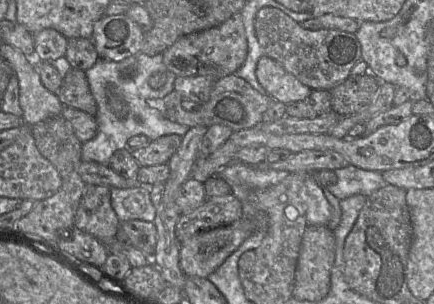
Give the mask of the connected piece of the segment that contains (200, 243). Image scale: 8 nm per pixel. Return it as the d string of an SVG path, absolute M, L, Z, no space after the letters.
M241 217L235 223L199 232L180 244L180 268L185 276L207 278L255 232L255 224Z

